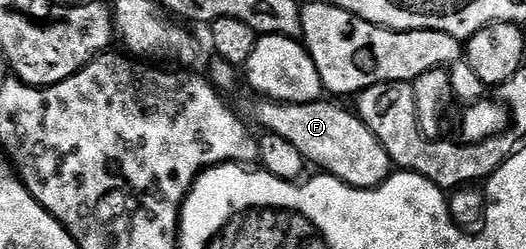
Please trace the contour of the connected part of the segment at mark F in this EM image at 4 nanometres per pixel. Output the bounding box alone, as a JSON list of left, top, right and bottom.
[253,100,383,190]

